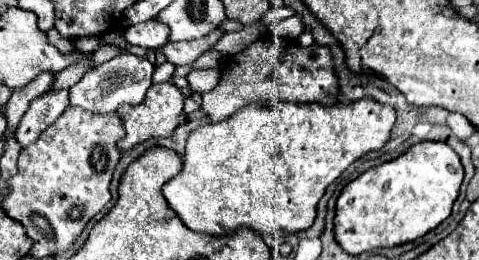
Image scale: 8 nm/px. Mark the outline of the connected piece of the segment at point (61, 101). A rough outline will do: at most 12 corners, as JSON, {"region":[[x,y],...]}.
{"region":[[68,88],[34,98],[16,138],[28,146],[68,108]]}

